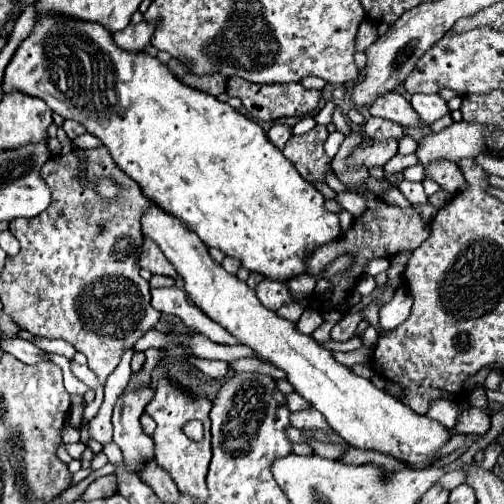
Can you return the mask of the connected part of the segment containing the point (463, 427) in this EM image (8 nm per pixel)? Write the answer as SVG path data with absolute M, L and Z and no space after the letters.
M465 403L463 417L459 417L459 425L455 427L455 433L473 433L473 435L485 435L491 427L491 419L485 411L471 407Z

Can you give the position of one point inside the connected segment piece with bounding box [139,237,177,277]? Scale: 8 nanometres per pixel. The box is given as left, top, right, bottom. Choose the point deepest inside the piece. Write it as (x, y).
(152, 258)

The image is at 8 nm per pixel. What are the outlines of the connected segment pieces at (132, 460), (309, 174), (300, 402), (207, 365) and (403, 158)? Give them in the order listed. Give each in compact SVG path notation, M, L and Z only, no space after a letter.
M151 383L137 389L125 387L113 409L113 427L115 427L113 441L121 447L127 467L135 473L139 471L139 465L153 457L155 443L149 435L143 433L139 423L139 417L151 403L153 395L155 389Z
M315 125L303 137L293 135L283 147L283 155L297 167L297 171L309 183L325 183L327 171L331 169L331 159L323 151L327 135L329 133L323 125Z
M299 393L287 395L287 403L289 403L289 409L291 409L291 411L303 411L303 409L309 409L309 407L311 407L311 405L307 403L307 399L303 399Z
M189 359L191 365L195 365L199 371L203 371L207 377L225 379L227 377L227 363L225 361L207 361L207 359Z
M415 153L409 155L399 155L396 154L392 157L384 166L383 170L385 178L388 178L390 175L403 171L404 169L416 165L418 163L418 158Z

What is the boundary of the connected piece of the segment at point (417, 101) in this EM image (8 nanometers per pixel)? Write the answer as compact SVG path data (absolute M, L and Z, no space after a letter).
M417 93L417 95L413 95L411 105L417 111L419 119L427 125L433 125L437 119L441 119L443 115L449 113L449 107L447 107L445 99L441 99L439 95L421 95L421 93Z

